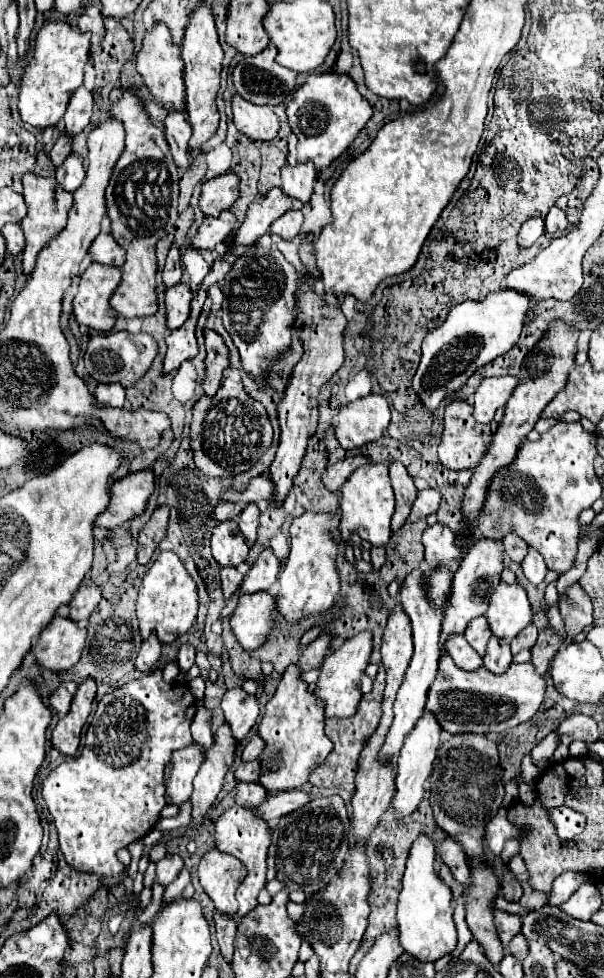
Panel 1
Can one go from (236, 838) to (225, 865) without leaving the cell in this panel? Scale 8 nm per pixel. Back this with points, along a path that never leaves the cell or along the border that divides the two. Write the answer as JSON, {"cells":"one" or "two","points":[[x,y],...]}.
{"cells":"two","points":[[215,846],[224,853],[229,853],[231,856],[242,861],[246,868],[247,875],[235,894],[238,903]]}

